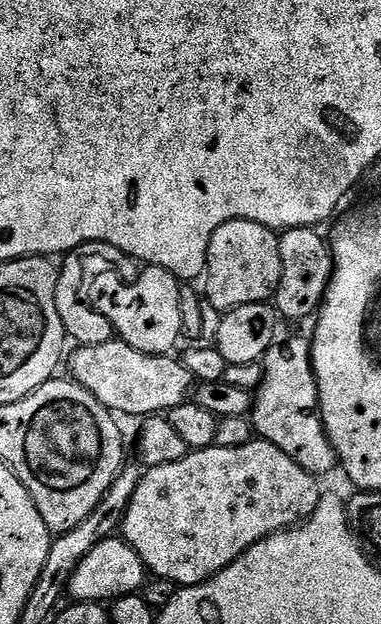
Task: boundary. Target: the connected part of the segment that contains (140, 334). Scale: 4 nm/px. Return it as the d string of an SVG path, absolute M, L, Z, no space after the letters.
M145 265L132 285L117 295L108 311L107 321L112 324L119 341L130 344L138 352L171 355L176 341L184 334L182 312L178 312L181 289L181 279L175 278L169 270Z

